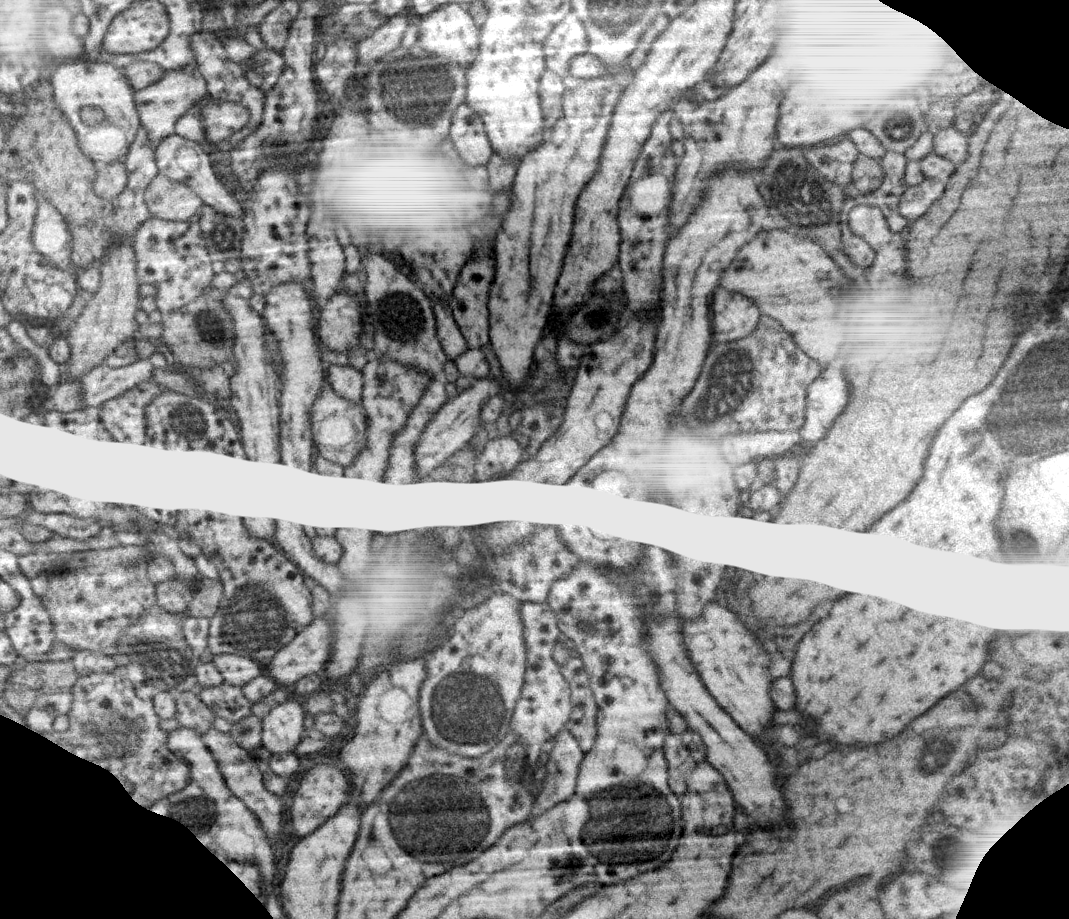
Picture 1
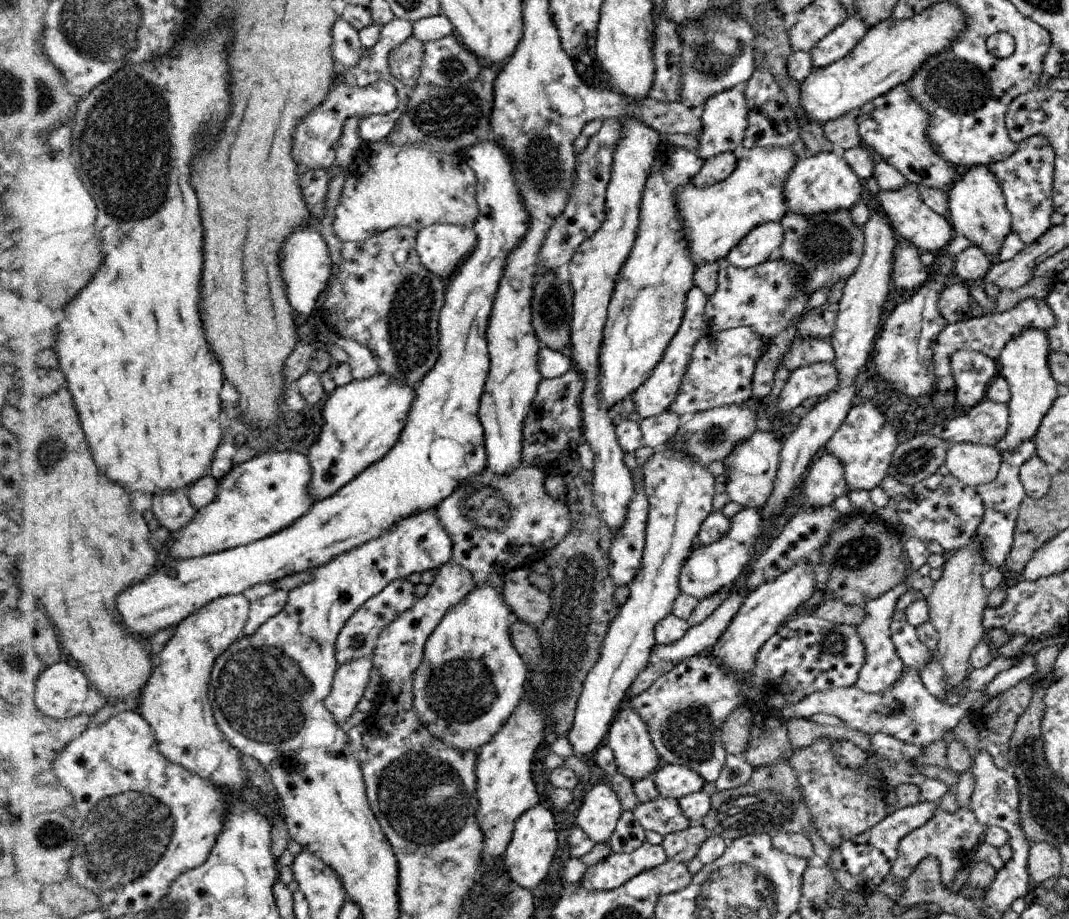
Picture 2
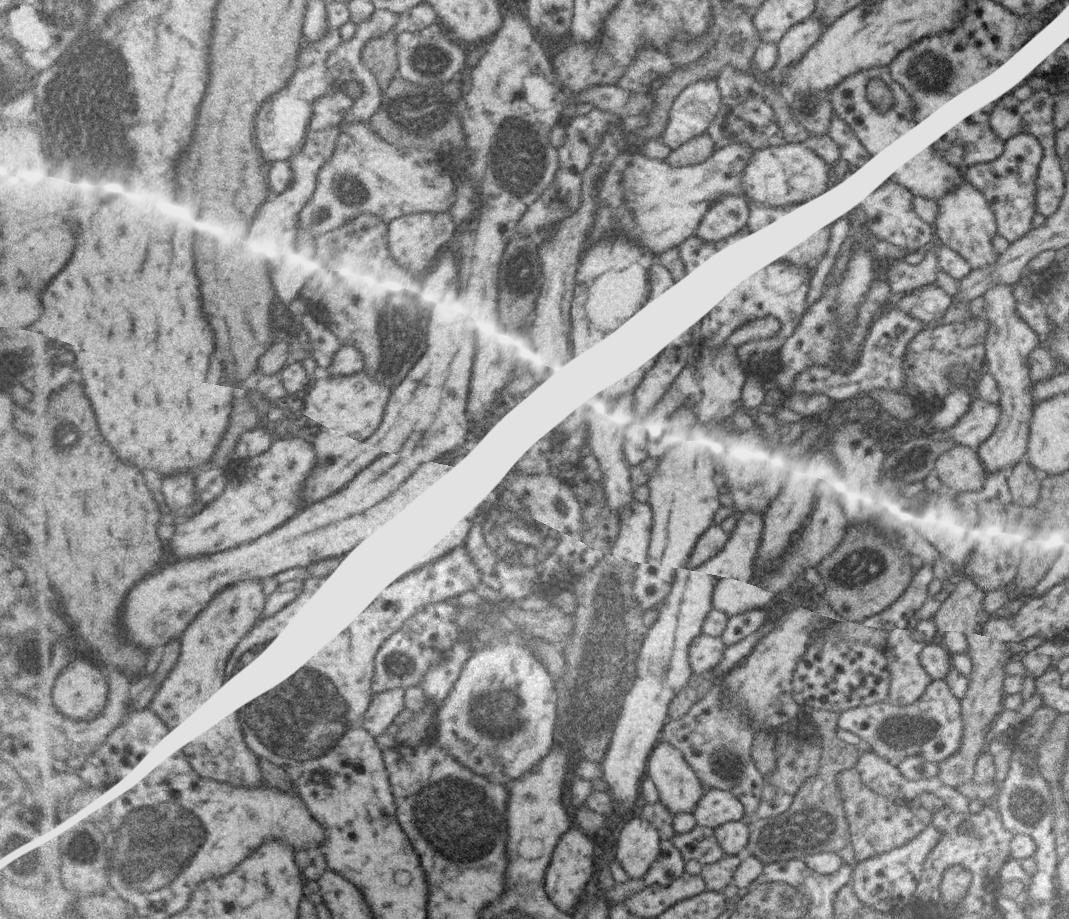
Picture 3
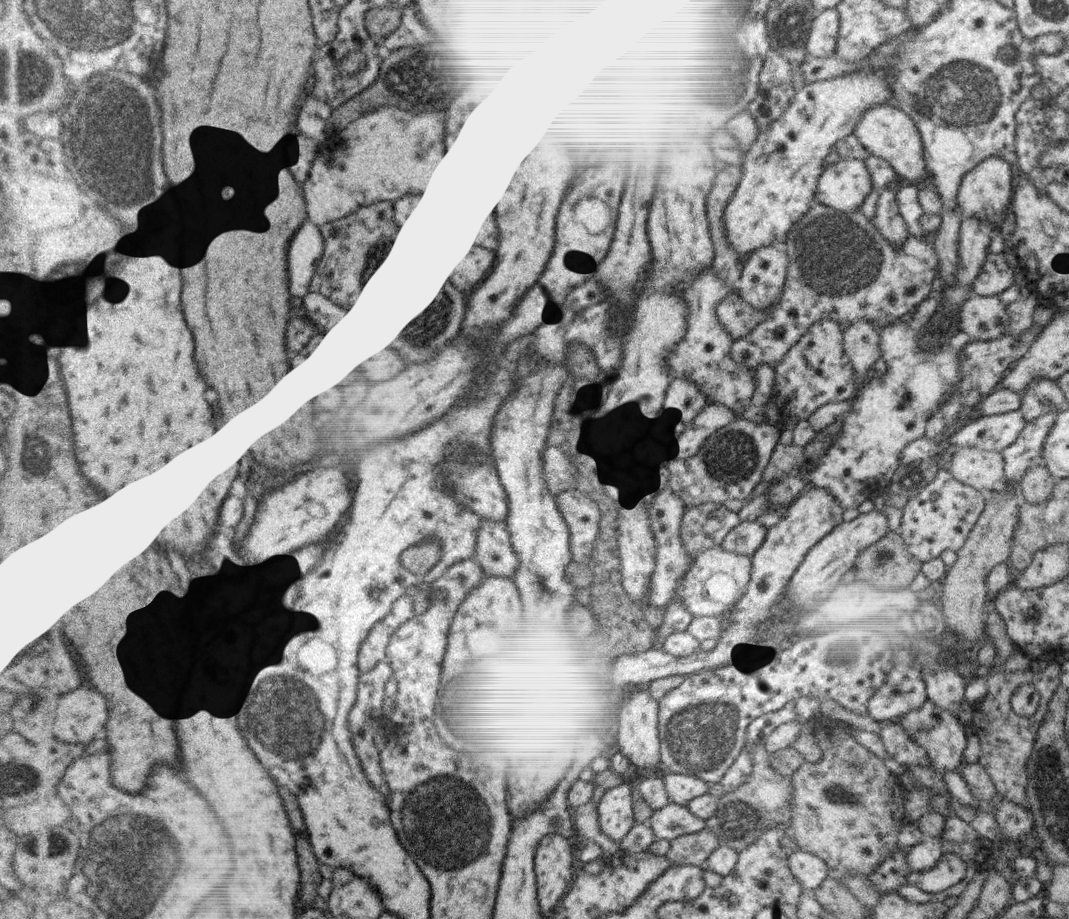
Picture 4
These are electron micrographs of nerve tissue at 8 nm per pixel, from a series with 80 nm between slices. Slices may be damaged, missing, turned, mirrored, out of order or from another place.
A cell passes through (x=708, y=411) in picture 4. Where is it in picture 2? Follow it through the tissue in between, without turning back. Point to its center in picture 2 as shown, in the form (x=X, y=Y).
(x=658, y=431)

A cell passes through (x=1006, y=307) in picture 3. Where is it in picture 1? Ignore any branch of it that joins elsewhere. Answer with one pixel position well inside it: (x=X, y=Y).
(x=159, y=105)

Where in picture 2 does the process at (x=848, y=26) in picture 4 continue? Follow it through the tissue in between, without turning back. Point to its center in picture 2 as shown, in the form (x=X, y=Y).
(x=837, y=45)

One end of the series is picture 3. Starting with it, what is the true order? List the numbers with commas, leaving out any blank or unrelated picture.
3, 2, 1, 4

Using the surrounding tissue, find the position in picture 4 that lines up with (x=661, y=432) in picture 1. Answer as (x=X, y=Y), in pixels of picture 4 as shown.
(x=455, y=398)

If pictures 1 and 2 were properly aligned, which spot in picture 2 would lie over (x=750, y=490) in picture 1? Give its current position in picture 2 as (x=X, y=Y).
(x=328, y=385)

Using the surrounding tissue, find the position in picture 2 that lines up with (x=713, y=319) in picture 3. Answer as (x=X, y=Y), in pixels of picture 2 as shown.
(x=723, y=310)

